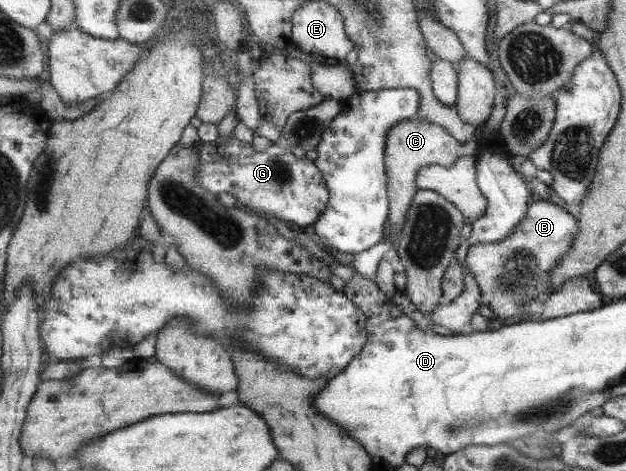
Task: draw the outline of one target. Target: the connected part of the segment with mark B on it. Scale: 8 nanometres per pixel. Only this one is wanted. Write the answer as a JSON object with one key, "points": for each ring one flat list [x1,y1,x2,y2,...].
{"points":[[548,200,532,201,526,209,526,215,513,233,506,239,496,241,492,244,473,244,467,248,465,253,465,265,470,275,473,276,476,286,479,288,479,305,476,311,487,321,495,319,507,319,507,317,521,317,529,301,540,299,542,302,551,291,554,291,555,283,551,283,550,271,558,261,569,251,574,237,578,232,578,222,575,212,568,214]]}

